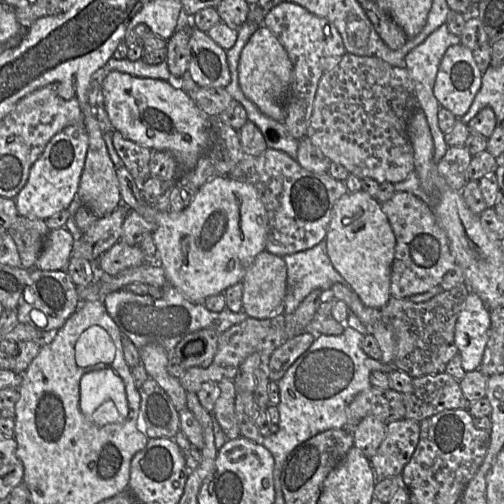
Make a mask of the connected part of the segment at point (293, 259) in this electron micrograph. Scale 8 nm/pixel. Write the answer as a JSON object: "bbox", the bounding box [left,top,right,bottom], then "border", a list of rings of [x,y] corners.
{"bbox":[284,238,350,316],"border":[[[326,238],[310,249],[284,256],[284,260],[287,265],[285,316],[292,314],[315,289],[329,291],[335,283],[350,287],[327,254]]]}

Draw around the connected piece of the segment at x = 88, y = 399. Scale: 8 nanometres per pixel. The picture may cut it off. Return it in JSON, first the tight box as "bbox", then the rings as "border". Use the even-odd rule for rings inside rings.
{"bbox":[80,366,129,425],"border":[[[110,366],[86,372],[82,376],[80,409],[95,425],[126,420],[129,408],[125,385]]]}

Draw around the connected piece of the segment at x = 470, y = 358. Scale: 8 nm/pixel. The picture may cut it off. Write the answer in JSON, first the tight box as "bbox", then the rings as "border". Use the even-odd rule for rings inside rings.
{"bbox":[455,292,490,372],"border":[[[470,292],[455,325],[455,345],[465,372],[477,370],[490,337],[490,311],[475,293]]]}

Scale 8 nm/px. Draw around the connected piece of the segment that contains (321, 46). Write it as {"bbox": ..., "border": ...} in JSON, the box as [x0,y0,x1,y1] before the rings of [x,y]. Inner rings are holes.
{"bbox":[263,1,347,140],"border":[[[285,1],[274,6],[264,17],[263,25],[277,37],[292,63],[292,84],[286,98],[285,118],[282,123],[292,137],[301,140],[306,137],[321,77],[333,69],[347,51],[332,22],[314,15],[294,2]]]}

